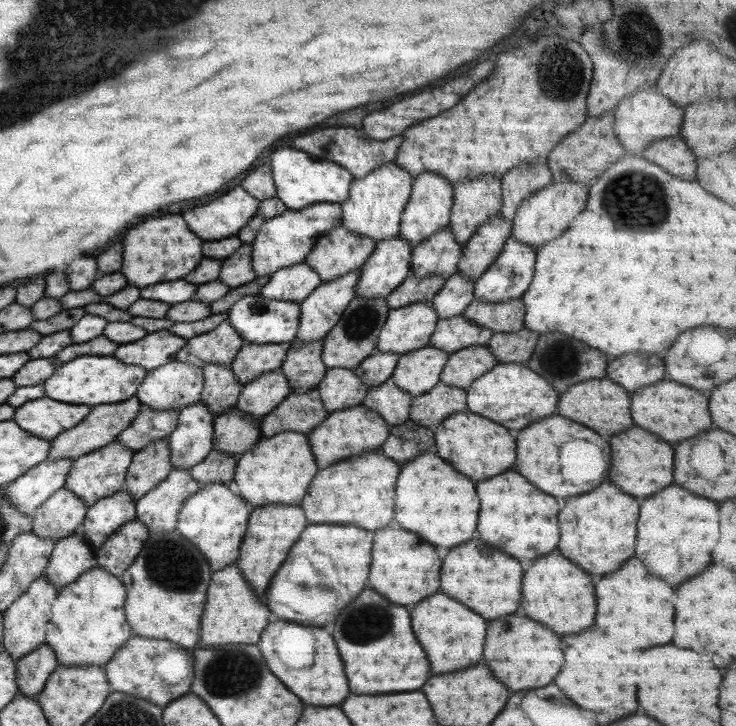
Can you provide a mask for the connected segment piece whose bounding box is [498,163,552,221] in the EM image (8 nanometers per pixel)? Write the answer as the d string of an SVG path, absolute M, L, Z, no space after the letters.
M519 163L502 175L501 208L498 216L512 221L522 200L528 199L537 189L549 186L552 175L546 163Z

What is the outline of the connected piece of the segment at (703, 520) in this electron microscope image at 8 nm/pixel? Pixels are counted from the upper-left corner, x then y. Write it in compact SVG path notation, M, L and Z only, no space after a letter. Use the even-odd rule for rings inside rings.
M667 486L657 494L643 500L639 506L637 518L637 542L635 542L635 558L641 558L645 568L651 574L663 574L661 580L671 580L669 584L681 584L685 578L699 574L711 562L711 550L719 538L717 524L717 506L705 498L699 498L679 486ZM655 556L665 558L657 560L661 566L655 566Z

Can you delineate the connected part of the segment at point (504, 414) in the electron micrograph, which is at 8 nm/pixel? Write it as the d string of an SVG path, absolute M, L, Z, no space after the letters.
M513 362L497 363L491 370L485 371L480 378L465 391L466 409L473 415L489 419L513 432L525 428L527 424L535 422L537 418L549 416L555 412L557 394L555 390L523 364Z

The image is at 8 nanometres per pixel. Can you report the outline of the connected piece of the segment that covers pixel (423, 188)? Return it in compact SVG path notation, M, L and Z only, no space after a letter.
M429 171L412 177L409 200L401 212L398 228L399 237L403 237L409 245L413 246L425 240L439 229L448 228L450 208L452 205L452 184L447 179Z

